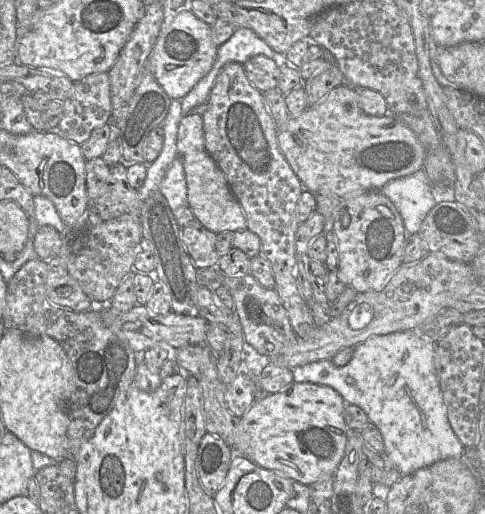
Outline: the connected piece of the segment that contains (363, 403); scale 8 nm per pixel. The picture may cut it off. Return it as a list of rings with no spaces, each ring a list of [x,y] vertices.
[[[417,330],[395,332],[387,335],[372,336],[365,342],[355,347],[352,359],[343,367],[337,367],[333,364],[332,359],[321,360],[299,366],[293,369],[293,379],[295,382],[309,382],[319,385],[325,385],[335,389],[343,398],[346,404],[353,404],[359,406],[368,416],[370,422],[372,422],[381,432],[384,442],[384,453],[382,454],[387,462],[391,463],[397,468],[402,475],[412,474],[415,471],[426,468],[434,463],[445,460],[448,458],[463,459],[465,447],[462,445],[456,434],[454,433],[447,414],[447,408],[444,403],[442,391],[440,388],[439,380],[437,377],[437,371],[434,363],[436,343],[429,337],[422,335]]]

